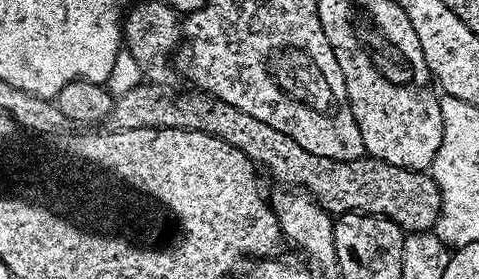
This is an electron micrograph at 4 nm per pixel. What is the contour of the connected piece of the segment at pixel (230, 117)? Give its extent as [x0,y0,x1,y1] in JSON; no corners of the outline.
[105,82,441,233]

